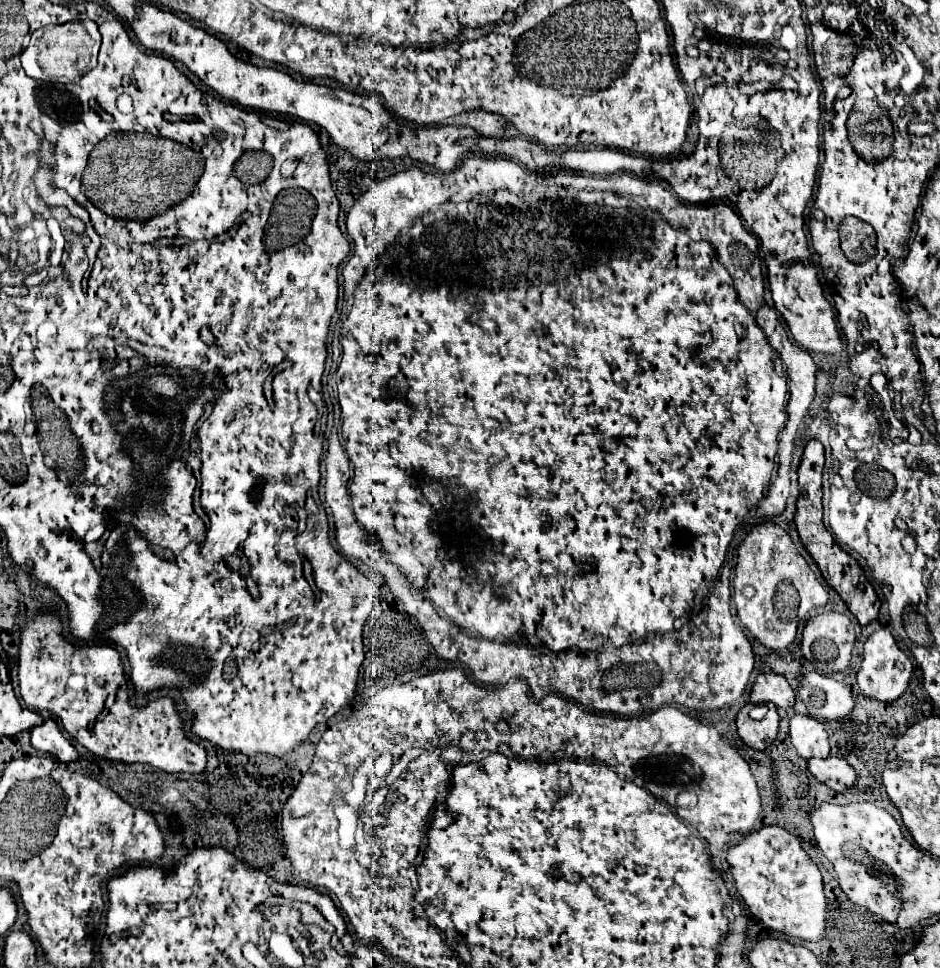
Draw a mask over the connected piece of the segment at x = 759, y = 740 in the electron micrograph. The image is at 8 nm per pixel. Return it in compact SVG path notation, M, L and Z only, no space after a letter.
M747 703L739 713L737 713L737 733L739 737L753 749L767 749L775 737L777 737L777 729L779 729L779 715L775 705L769 705L769 713L765 715L765 719L761 721L753 721L749 717L749 709L753 705Z

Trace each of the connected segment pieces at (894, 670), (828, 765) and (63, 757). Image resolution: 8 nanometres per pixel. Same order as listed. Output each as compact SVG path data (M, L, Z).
M879 629L869 635L869 639L865 643L863 663L857 673L857 685L867 697L883 701L883 703L891 703L891 701L899 699L909 687L911 673L913 673L911 659L899 649L895 637L887 629Z
M827 757L827 759L809 759L807 767L813 777L817 777L821 783L831 787L835 793L847 793L857 783L855 769L839 757Z
M47 719L43 725L33 727L31 745L37 751L43 751L43 753L55 757L61 763L71 763L79 758L79 753L71 745L71 741L63 737L63 733L59 731L59 727L53 719Z

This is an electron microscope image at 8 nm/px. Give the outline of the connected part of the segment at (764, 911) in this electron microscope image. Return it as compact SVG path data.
M777 825L761 827L729 849L727 863L739 895L765 927L803 943L825 937L827 897L823 893L821 873L793 833Z

